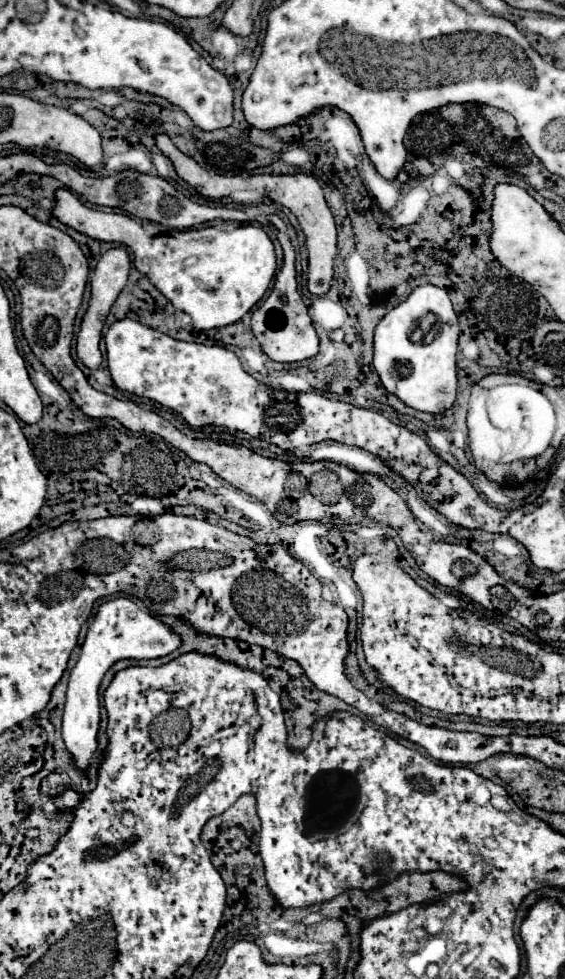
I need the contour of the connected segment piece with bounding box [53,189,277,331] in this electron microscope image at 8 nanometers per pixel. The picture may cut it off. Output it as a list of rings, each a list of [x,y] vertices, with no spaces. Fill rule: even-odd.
[[[69,189],[55,191],[55,199],[53,213],[61,223],[97,241],[119,241],[127,245],[137,259],[137,269],[147,275],[175,309],[191,315],[193,327],[199,331],[225,327],[243,319],[267,293],[277,269],[273,241],[255,225],[241,225],[233,231],[205,227],[149,237],[129,215],[85,207]]]

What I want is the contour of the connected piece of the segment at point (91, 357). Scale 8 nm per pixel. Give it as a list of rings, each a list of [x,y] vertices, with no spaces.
[[[115,247],[115,249],[109,249],[99,259],[99,263],[97,263],[97,267],[93,271],[93,277],[91,277],[91,301],[89,301],[89,309],[87,309],[85,317],[83,317],[83,323],[81,323],[81,331],[77,335],[77,357],[89,369],[97,369],[103,363],[103,355],[101,355],[101,349],[99,349],[101,333],[103,333],[103,323],[105,323],[105,319],[109,315],[111,305],[115,303],[115,299],[119,297],[121,289],[127,283],[129,267],[131,267],[131,261],[129,261],[127,251],[121,249],[121,247]]]

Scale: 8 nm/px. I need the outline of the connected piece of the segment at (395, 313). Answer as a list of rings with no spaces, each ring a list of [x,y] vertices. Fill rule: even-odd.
[[[437,285],[415,287],[375,329],[373,367],[383,387],[417,411],[443,413],[451,409],[457,391],[457,337],[459,319],[447,291]]]

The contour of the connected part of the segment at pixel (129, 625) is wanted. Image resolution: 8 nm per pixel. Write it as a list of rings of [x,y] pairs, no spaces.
[[[109,599],[99,605],[93,623],[87,629],[87,641],[81,647],[79,661],[69,673],[67,703],[63,713],[63,741],[67,751],[73,755],[75,767],[87,773],[91,757],[95,753],[95,741],[101,723],[99,707],[99,685],[105,673],[121,659],[155,659],[173,653],[181,645],[181,637],[167,625],[159,625],[159,619],[129,599]]]

